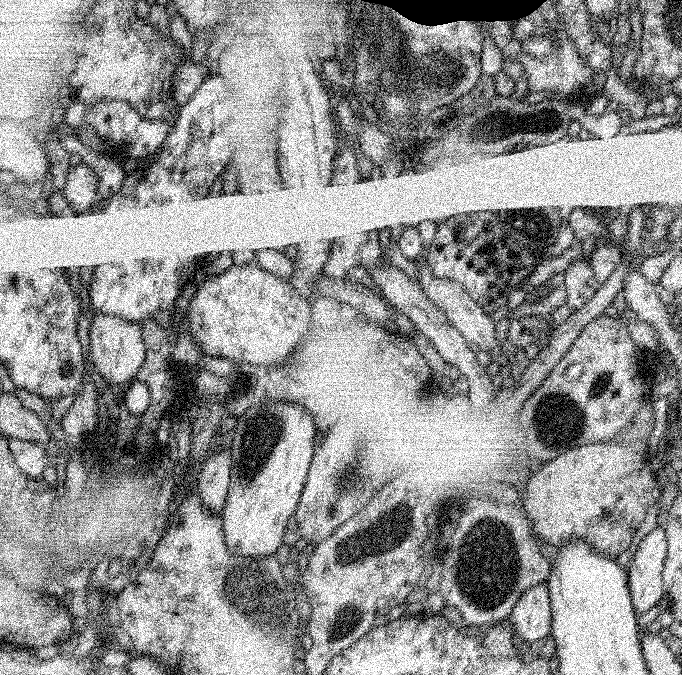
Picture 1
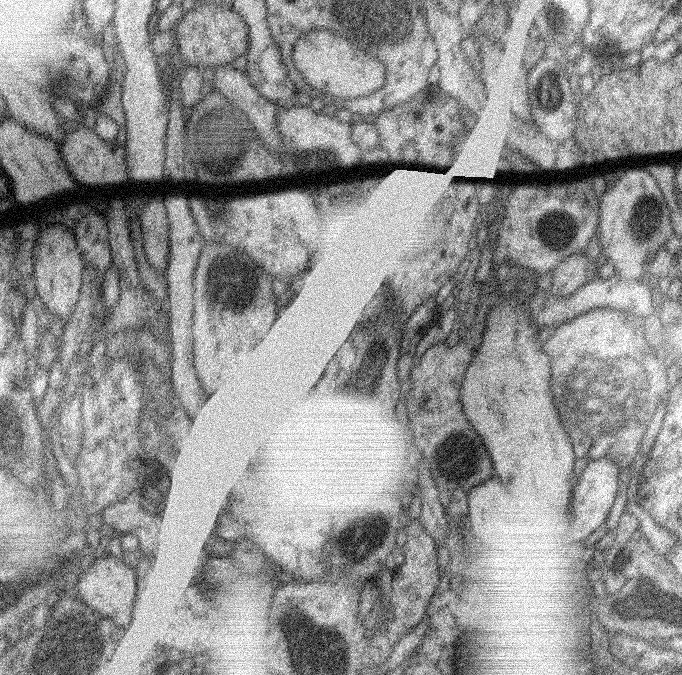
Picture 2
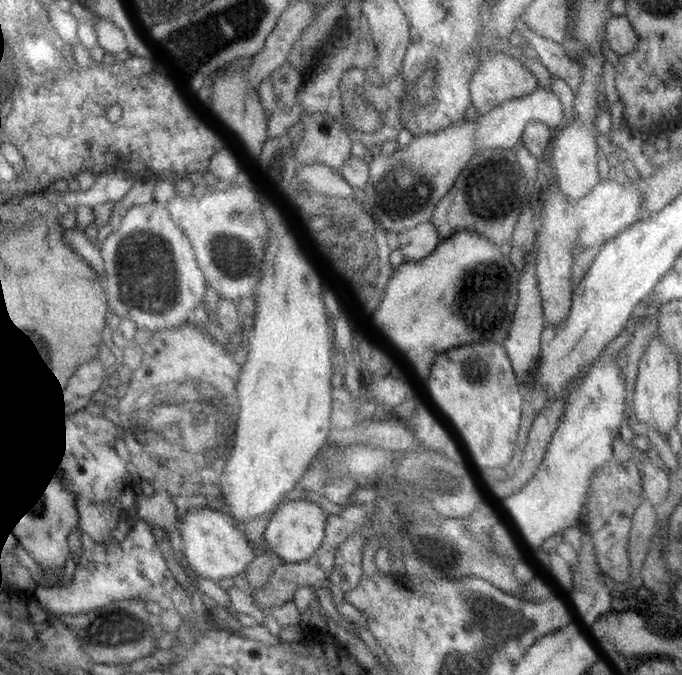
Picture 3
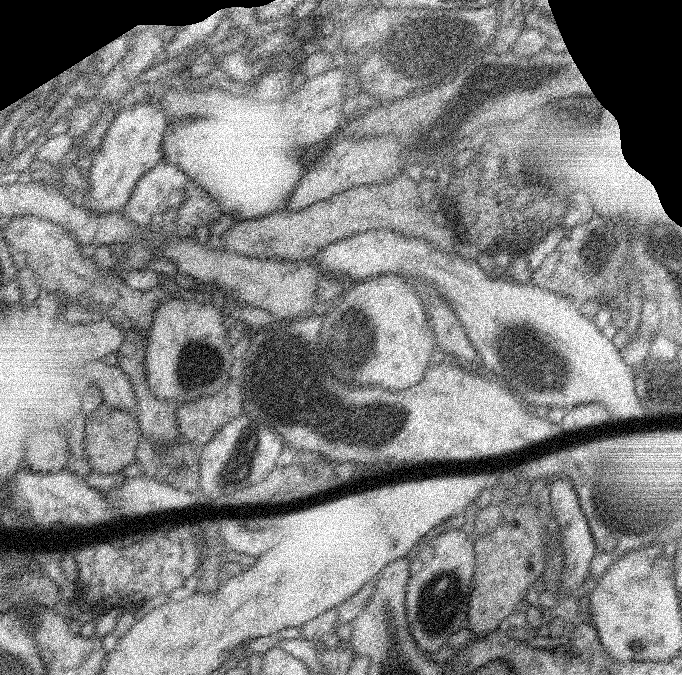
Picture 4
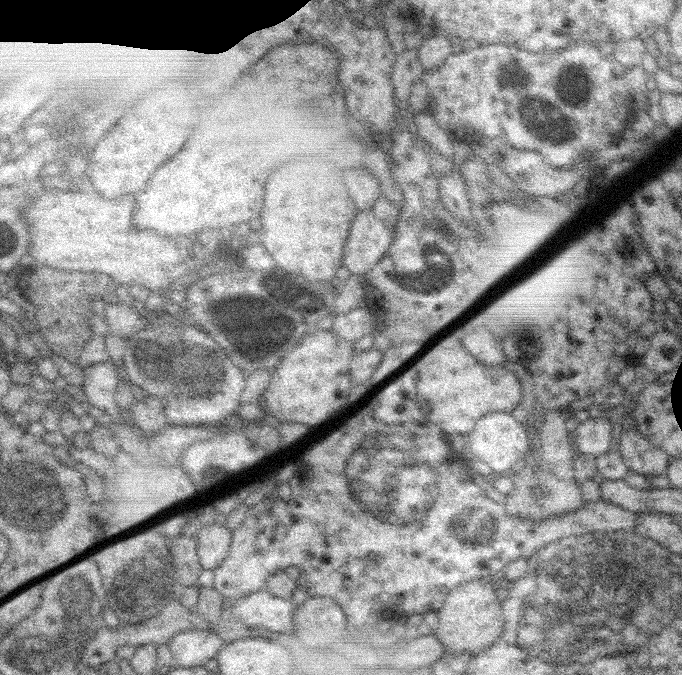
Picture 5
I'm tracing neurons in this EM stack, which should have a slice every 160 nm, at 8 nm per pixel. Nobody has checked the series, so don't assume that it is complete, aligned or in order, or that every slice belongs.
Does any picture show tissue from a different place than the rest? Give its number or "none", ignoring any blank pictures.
5

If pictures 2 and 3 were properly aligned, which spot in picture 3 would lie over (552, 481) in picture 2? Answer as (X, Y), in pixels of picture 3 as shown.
(227, 506)

